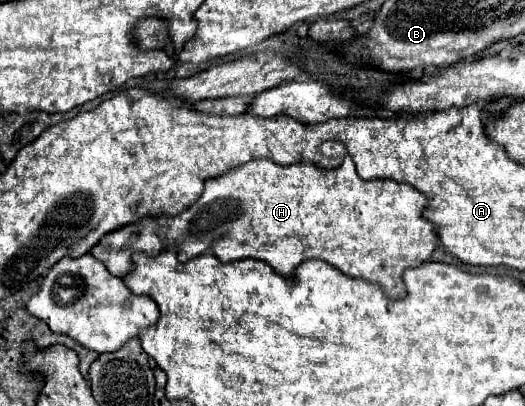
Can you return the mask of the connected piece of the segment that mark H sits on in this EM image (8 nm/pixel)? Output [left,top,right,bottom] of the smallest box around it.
[91,156,437,300]

